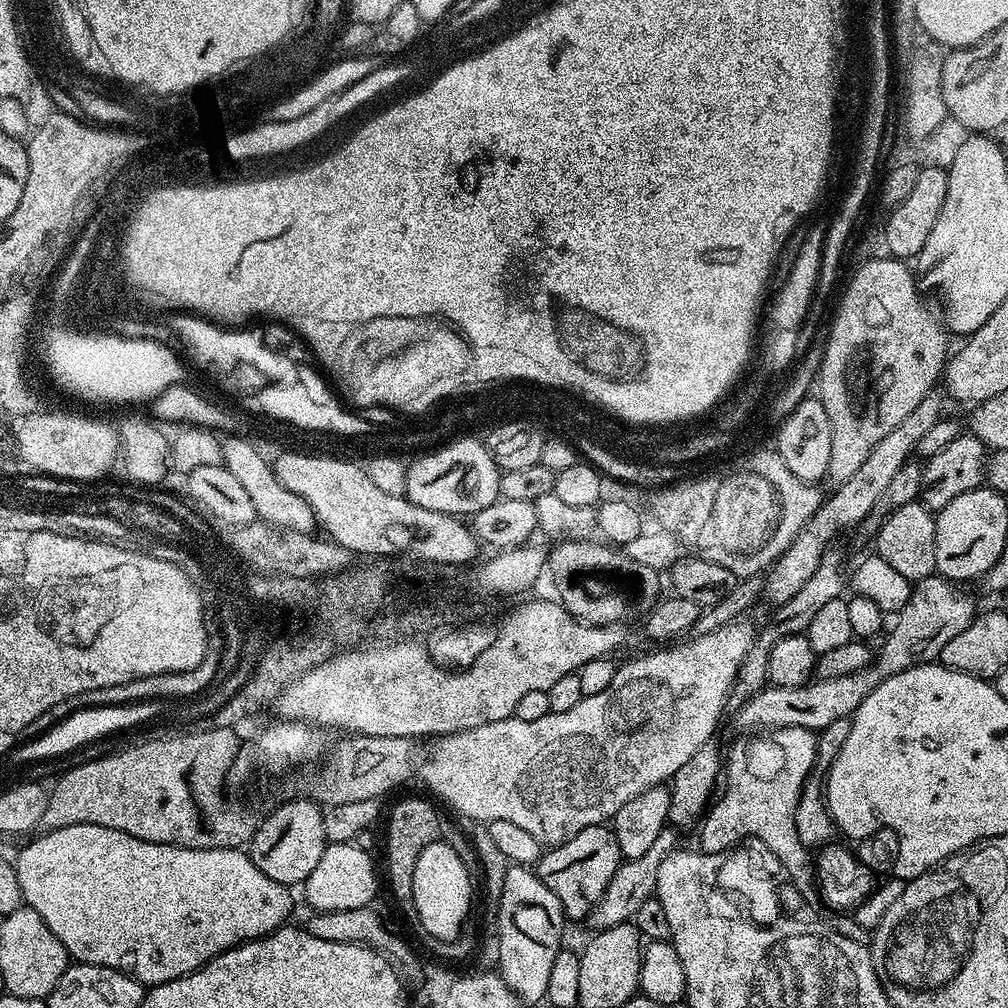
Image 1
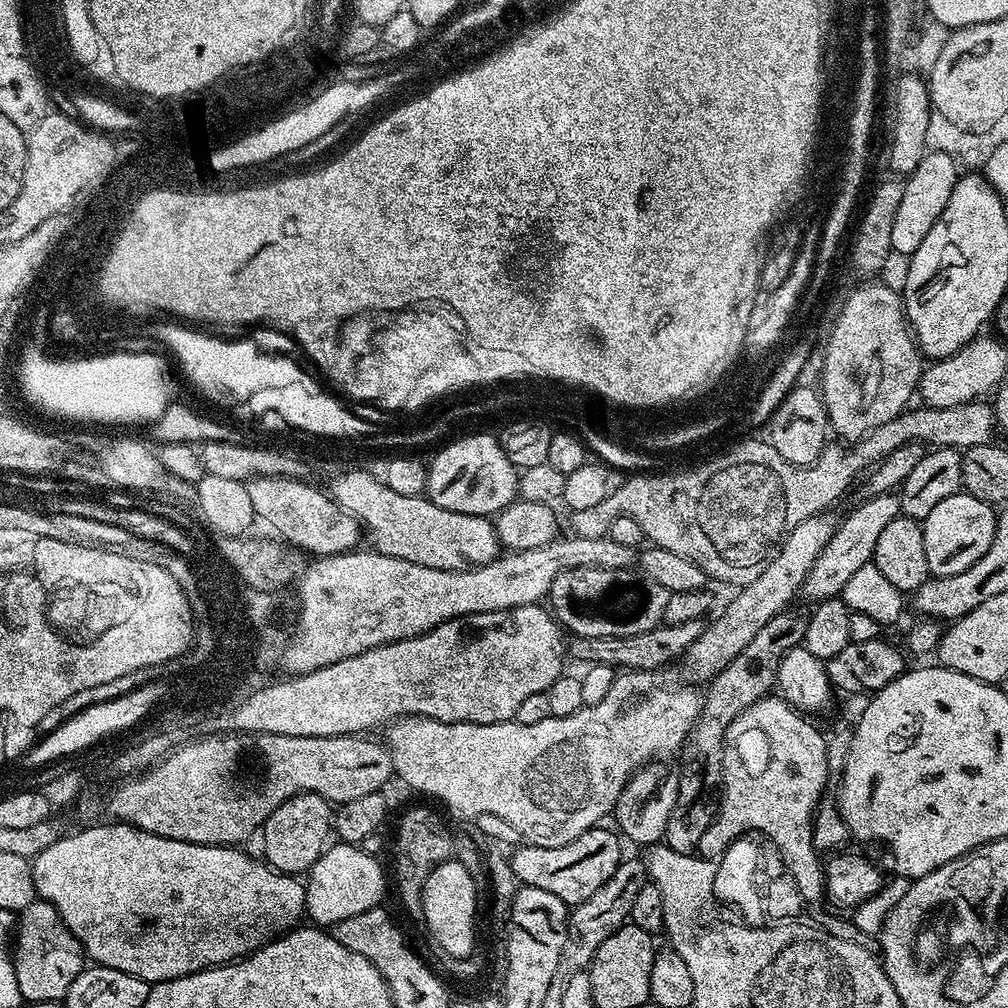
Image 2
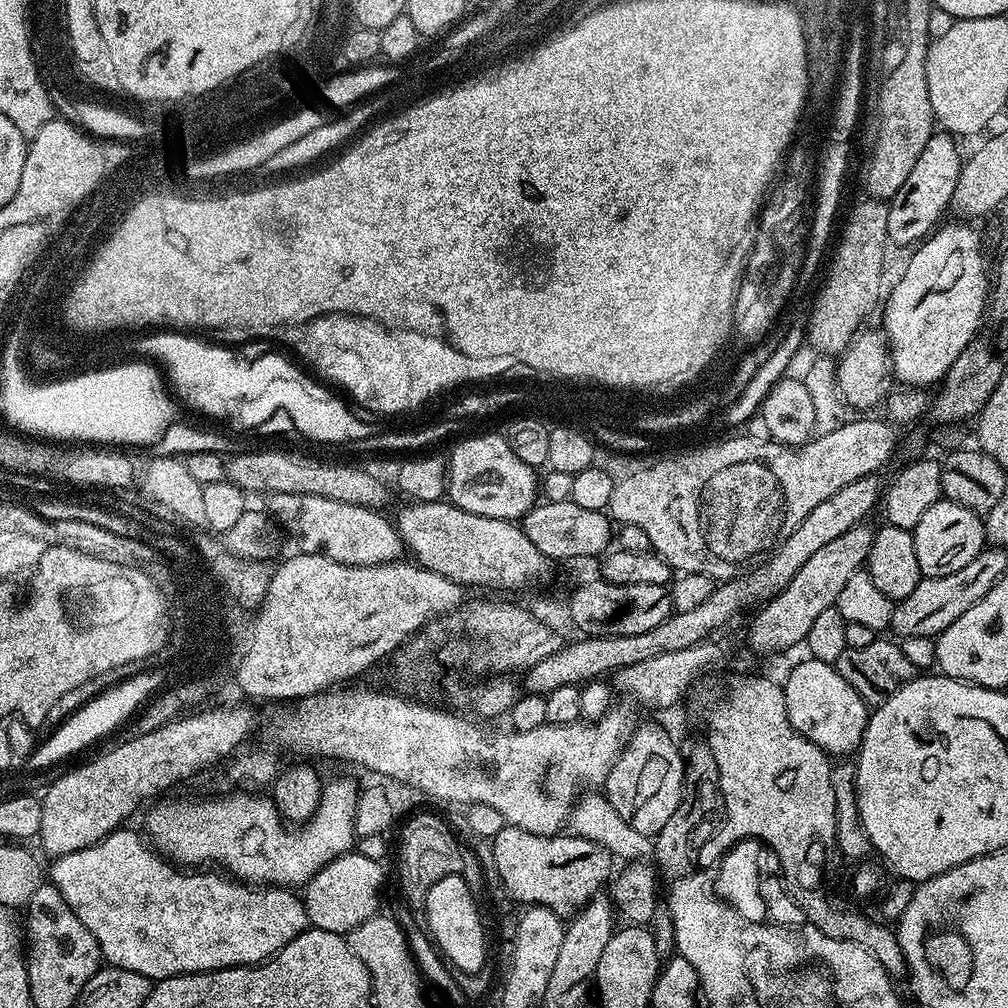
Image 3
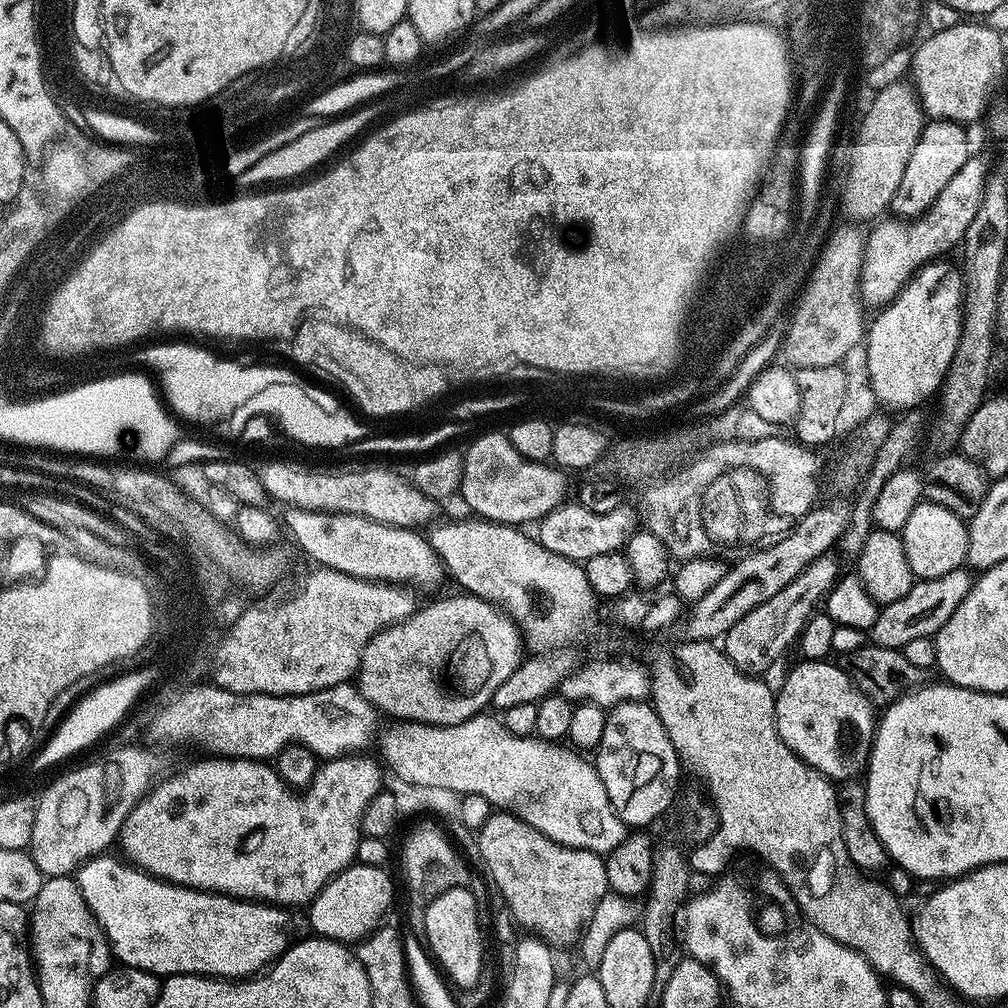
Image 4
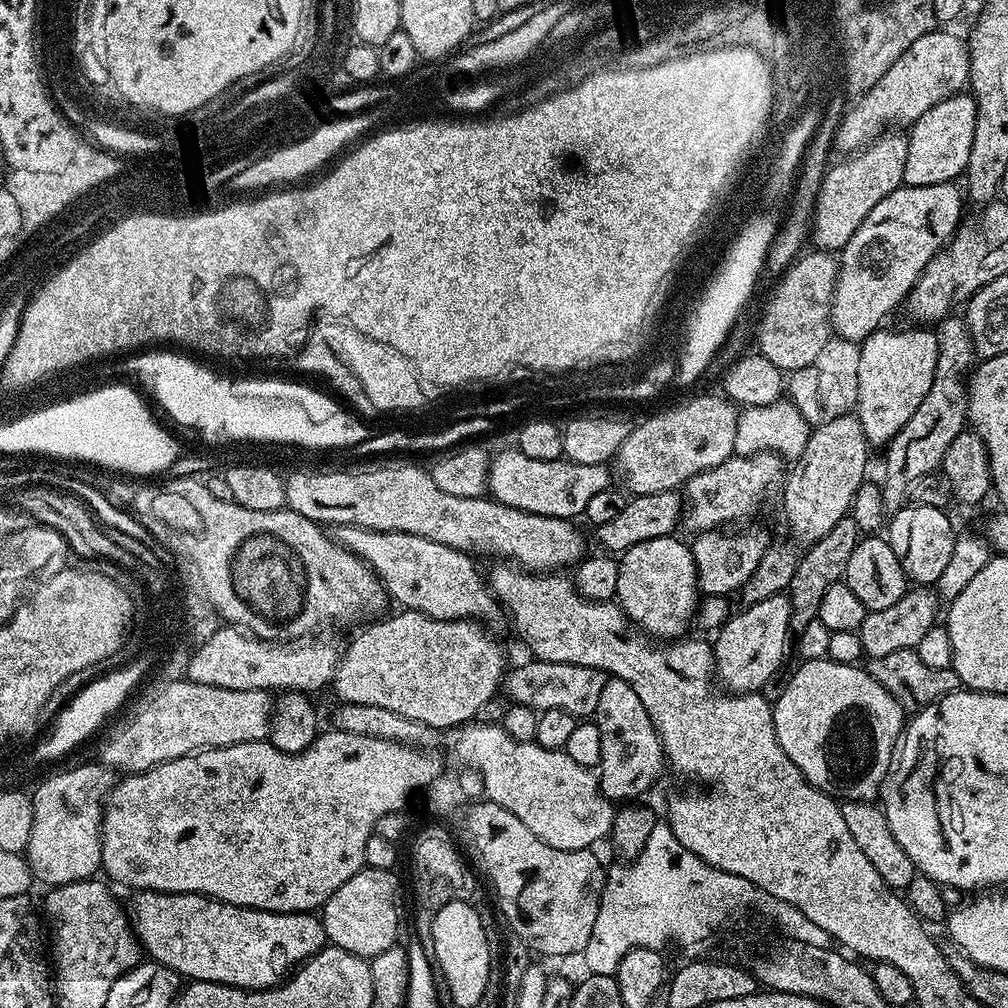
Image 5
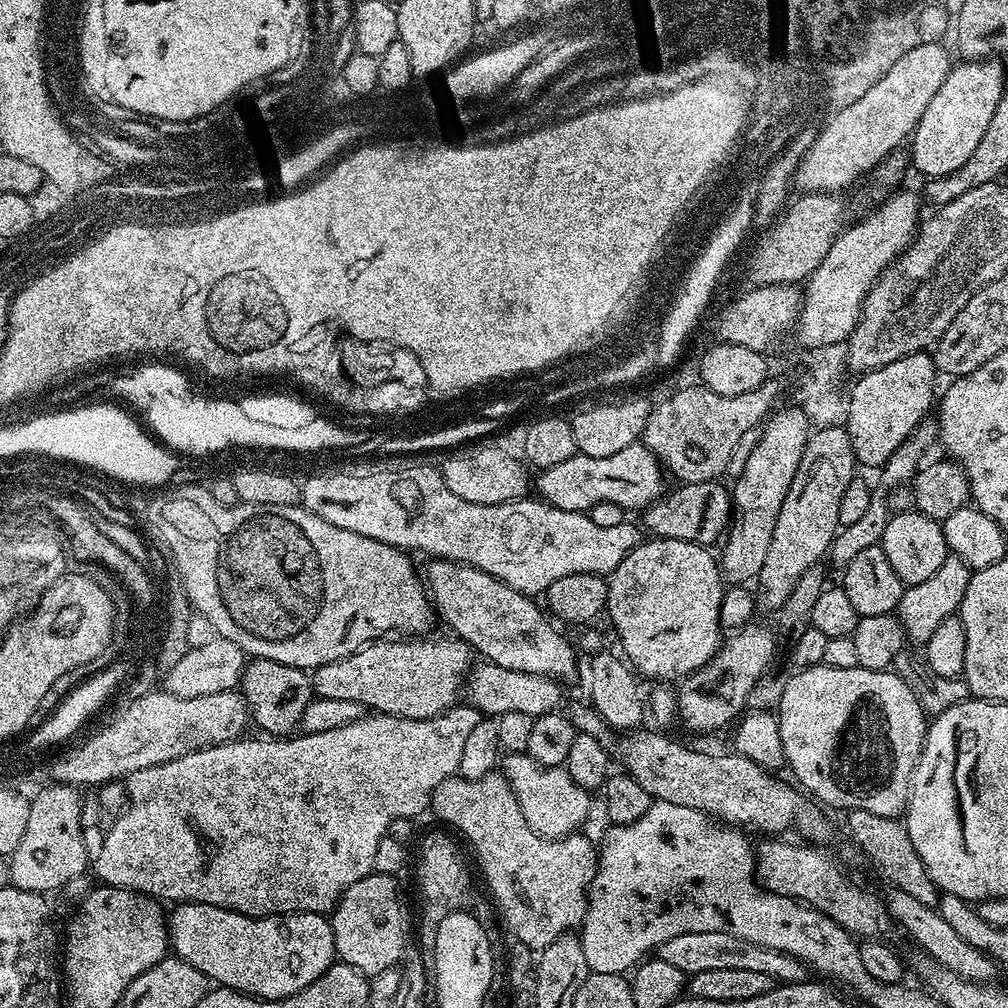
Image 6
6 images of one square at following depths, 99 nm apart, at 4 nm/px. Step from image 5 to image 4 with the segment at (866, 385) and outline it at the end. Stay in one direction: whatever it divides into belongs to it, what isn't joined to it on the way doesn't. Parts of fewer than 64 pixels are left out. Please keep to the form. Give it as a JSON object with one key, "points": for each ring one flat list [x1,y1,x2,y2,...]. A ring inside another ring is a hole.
{"points":[[945,262,925,264,904,288,892,299,892,303,879,309,866,328,866,353,869,366,869,386,877,401,888,408,916,410,923,400,937,395,944,375,954,358,954,350,960,337,960,317,964,307,964,278,959,267,951,268]]}

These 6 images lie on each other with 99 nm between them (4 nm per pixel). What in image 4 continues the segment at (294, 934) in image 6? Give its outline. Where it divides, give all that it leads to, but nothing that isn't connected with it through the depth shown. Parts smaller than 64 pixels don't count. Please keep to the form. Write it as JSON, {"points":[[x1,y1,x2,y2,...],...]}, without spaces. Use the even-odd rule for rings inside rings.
{"points":[[101,854,88,860,75,873,74,879,80,885,82,894,91,906,97,919,104,927,104,935,107,936,112,949,113,957,121,965,153,972,154,975,167,978,170,976,215,976,217,978,252,978,263,973,273,962,279,960,280,955,293,943,291,911,280,906,273,906,263,902,251,900,236,900,232,896,221,896,214,892,201,892,198,888,181,888,179,884,169,884,166,880,160,880,156,876,150,876,147,872,125,862,123,859,115,860,112,854]]}

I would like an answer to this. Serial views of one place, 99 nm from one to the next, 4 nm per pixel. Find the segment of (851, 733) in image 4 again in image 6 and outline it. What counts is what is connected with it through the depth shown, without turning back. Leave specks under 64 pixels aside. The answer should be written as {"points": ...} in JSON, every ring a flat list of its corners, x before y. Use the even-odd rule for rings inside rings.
{"points":[[824,663,817,664,815,668,802,668,791,673,786,690,783,691,782,700,778,707,778,719,780,722,780,737,782,738,782,750,787,767,792,767,796,775,795,783,809,797,815,798,821,805,829,804,832,808,844,808,843,810,870,810,870,814,879,816,899,817,908,806,908,783,912,777,914,766,920,757,920,751,924,745,924,734,928,730,929,721,926,719,924,708,918,702,914,690,902,682,896,673,891,670,875,672,865,668,851,668,850,670,838,670]]}

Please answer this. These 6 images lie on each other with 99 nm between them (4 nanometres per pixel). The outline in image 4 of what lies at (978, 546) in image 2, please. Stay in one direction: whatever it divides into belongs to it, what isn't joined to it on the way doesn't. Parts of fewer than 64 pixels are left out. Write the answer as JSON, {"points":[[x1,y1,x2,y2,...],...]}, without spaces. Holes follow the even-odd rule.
{"points":[[927,502,916,504,910,518,906,518,906,526,900,531,900,540,906,550,906,562,910,562,910,570,916,580,942,578,942,574,950,574,950,570,965,567,968,559,968,526,966,520,951,513,944,506]]}

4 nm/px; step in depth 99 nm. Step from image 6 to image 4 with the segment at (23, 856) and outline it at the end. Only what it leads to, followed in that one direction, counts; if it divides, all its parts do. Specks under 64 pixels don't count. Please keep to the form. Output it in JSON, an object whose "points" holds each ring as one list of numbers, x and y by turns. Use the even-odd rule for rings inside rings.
{"points":[[127,746,113,748,101,760,84,764,73,772,64,772,36,800,34,834,30,851,38,870,44,877,72,876,86,861,107,853,117,843,120,827,126,822,130,810,148,793,154,783,152,756,144,748]]}

